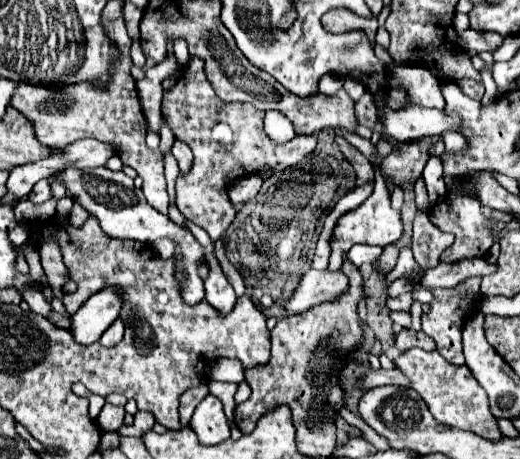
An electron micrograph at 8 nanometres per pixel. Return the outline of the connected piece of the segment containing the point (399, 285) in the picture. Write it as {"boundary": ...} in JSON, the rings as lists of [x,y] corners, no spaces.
{"boundary":[[[399,278],[389,286],[388,294],[391,298],[395,298],[411,290],[412,290],[411,281],[405,278]]]}

